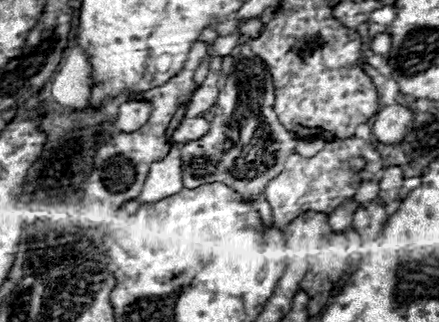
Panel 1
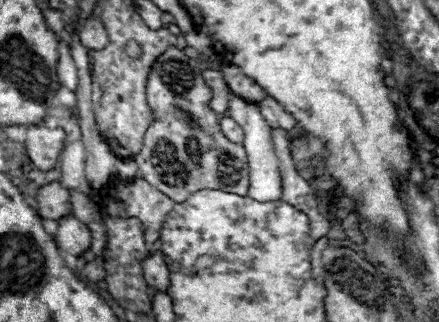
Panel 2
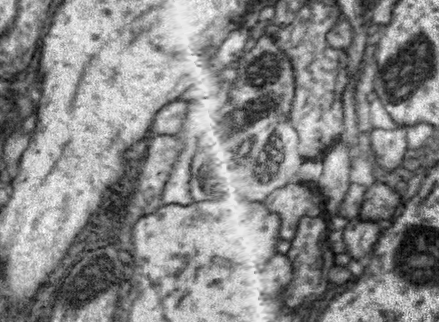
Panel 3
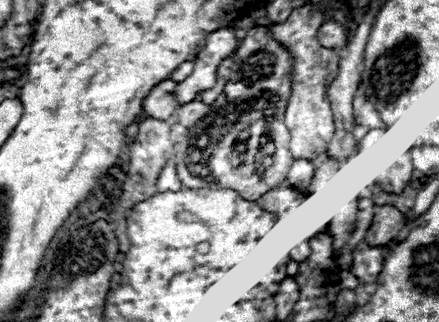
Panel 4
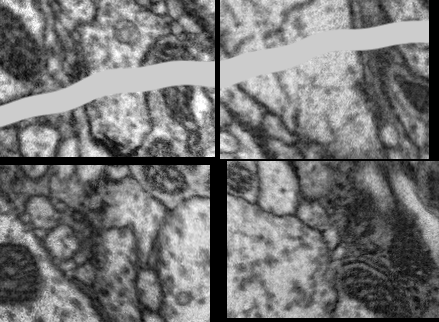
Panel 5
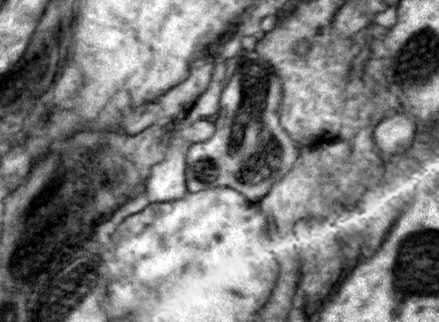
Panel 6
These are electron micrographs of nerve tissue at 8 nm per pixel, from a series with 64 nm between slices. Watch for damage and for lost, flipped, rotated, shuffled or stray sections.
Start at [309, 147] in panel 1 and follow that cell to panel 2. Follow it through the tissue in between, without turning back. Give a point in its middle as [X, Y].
[125, 170]

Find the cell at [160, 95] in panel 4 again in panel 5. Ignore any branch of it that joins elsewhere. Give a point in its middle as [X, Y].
[270, 125]

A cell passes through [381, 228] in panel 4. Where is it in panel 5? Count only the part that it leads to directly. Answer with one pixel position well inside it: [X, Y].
[44, 219]

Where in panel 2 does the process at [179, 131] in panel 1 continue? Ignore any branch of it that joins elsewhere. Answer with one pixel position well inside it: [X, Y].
[230, 130]

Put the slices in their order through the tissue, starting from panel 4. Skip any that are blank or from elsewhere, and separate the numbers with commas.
4, 3, 2, 5, 6, 1

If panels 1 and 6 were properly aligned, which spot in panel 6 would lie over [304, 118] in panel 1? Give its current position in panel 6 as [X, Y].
[308, 121]

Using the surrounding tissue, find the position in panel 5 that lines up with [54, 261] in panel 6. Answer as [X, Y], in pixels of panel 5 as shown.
[390, 264]

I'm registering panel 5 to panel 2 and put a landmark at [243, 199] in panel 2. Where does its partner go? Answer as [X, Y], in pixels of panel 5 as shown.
[254, 211]

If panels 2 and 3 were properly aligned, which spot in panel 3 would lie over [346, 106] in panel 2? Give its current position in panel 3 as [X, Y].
[93, 112]

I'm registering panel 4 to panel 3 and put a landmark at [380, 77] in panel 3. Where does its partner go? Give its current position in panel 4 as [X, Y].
[372, 72]

